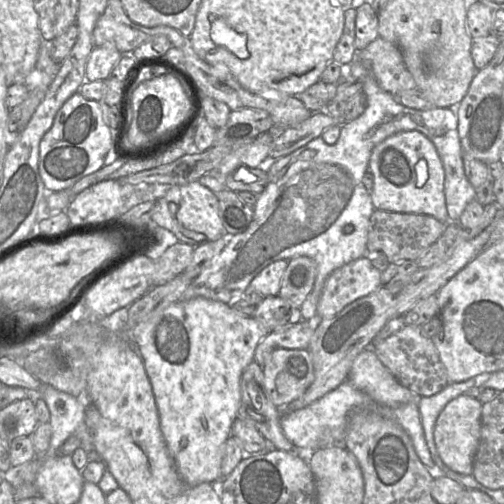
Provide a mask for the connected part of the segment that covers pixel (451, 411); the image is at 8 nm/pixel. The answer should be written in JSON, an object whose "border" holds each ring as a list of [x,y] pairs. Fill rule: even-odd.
{"border":[[[462,394],[444,407],[434,427],[434,441],[442,461],[451,470],[470,475],[473,473],[474,459],[480,441],[482,402],[467,394]]]}

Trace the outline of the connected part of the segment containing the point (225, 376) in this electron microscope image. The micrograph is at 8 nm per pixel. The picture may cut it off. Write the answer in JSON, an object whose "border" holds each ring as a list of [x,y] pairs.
{"border":[[[204,297],[177,301],[156,310],[131,331],[152,385],[164,439],[181,480],[188,486],[220,481],[225,444],[241,405],[242,374],[254,360],[258,343],[269,332],[254,317]]]}

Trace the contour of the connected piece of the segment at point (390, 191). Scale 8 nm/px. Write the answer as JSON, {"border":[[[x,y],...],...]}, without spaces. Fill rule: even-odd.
{"border":[[[402,131],[378,143],[372,150],[368,171],[374,177],[371,198],[375,209],[430,215],[449,224],[444,167],[435,145],[423,133]]]}

